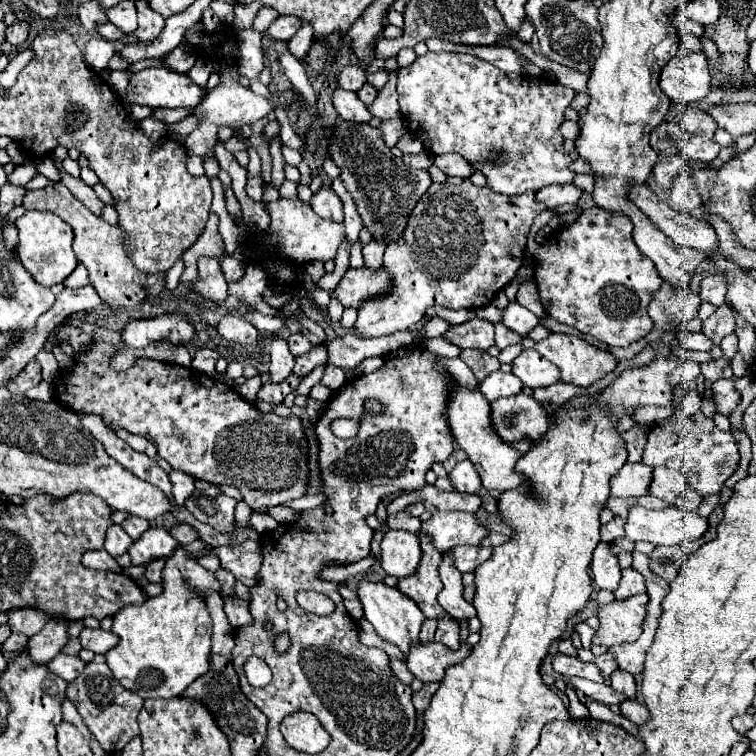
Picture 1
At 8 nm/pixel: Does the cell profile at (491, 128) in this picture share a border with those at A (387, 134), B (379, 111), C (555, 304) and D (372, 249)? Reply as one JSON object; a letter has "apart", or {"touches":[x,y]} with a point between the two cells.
{"A":{"touches":[405,122]},"B":{"touches":[397,93]},"C":"apart","D":"apart"}

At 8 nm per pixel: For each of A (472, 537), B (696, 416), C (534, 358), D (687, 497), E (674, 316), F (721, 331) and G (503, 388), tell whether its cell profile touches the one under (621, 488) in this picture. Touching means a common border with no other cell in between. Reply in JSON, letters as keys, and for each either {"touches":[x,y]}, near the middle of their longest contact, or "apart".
{"A":"apart","B":{"touches":[646,464]},"C":"apart","D":"apart","E":"apart","F":"apart","G":"apart"}

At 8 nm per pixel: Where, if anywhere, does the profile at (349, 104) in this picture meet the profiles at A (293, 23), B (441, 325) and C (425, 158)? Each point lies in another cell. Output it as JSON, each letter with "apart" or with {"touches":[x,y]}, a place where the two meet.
{"A":"apart","B":"apart","C":"apart"}

